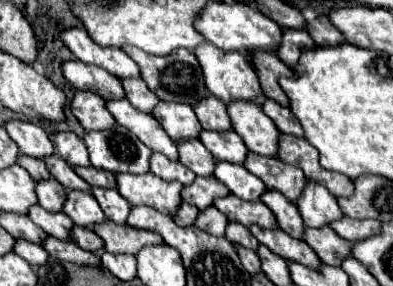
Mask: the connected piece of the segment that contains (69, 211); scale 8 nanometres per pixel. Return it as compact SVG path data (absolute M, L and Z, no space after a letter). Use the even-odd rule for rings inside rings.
M67 190L65 194L67 194L67 198L63 204L63 212L73 220L73 224L89 228L95 222L101 222L105 218L105 214L101 212L101 206L97 204L97 200L91 192Z

